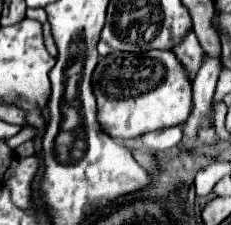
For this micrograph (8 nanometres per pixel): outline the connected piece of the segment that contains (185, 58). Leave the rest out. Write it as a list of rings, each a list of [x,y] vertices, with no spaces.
[[[193,31],[185,33],[185,37],[181,39],[181,43],[177,43],[173,47],[173,53],[185,65],[189,77],[193,79],[193,73],[197,73],[197,65],[201,65],[201,57],[205,55],[203,49],[201,49],[201,45],[199,45],[199,41],[197,41],[197,37],[195,37],[195,33]]]

